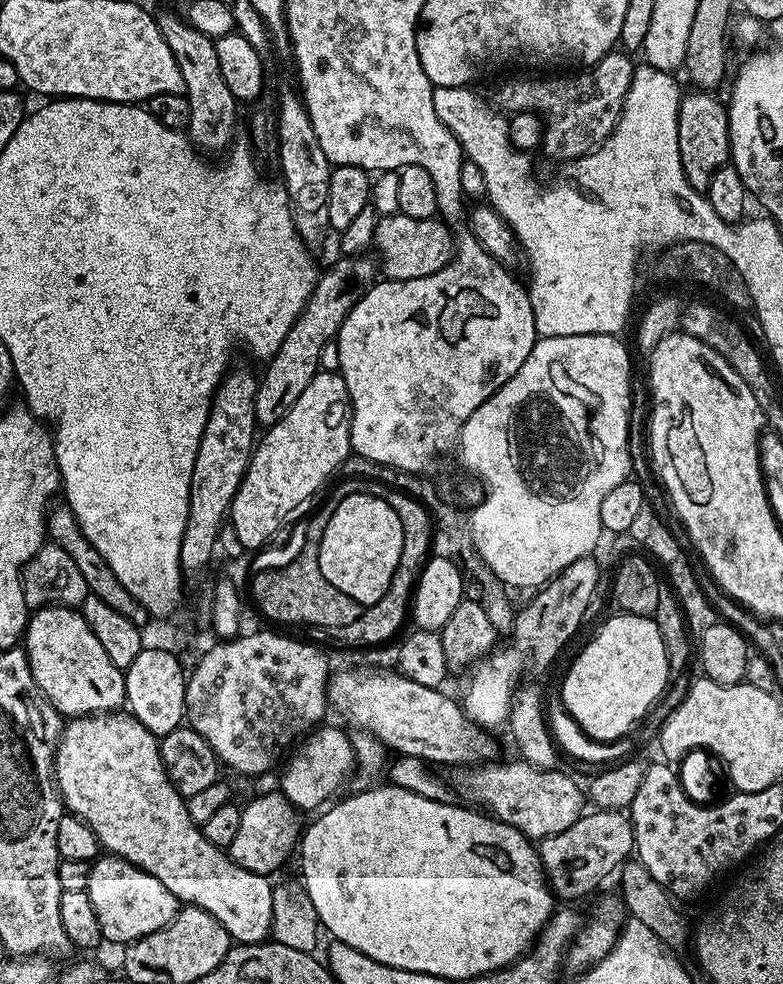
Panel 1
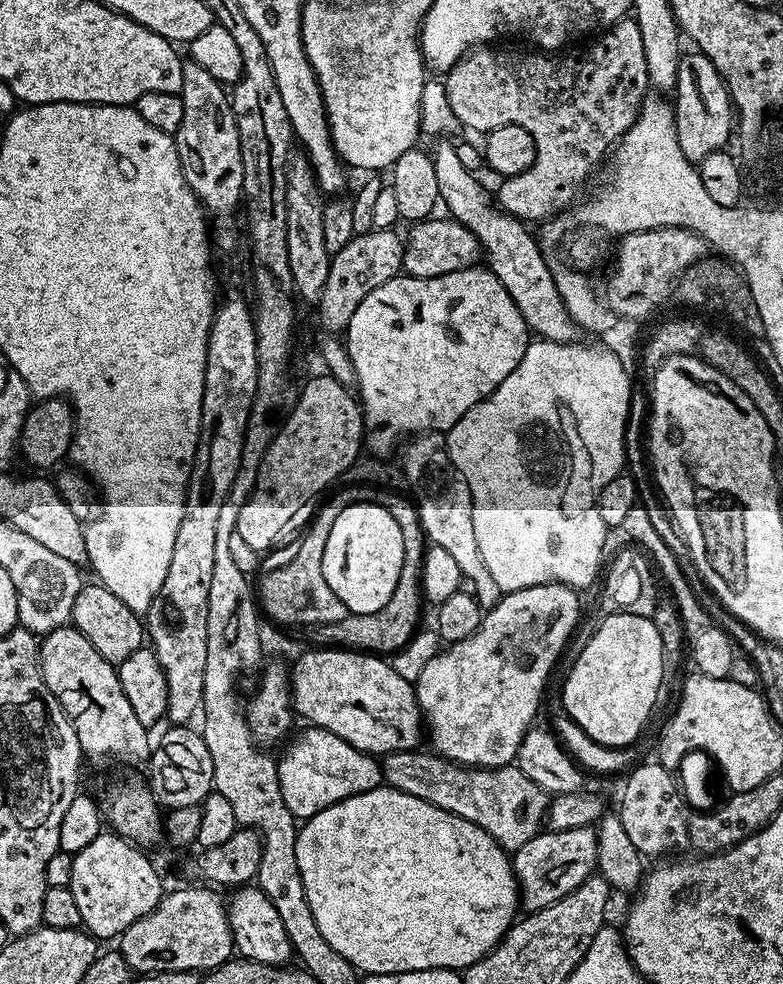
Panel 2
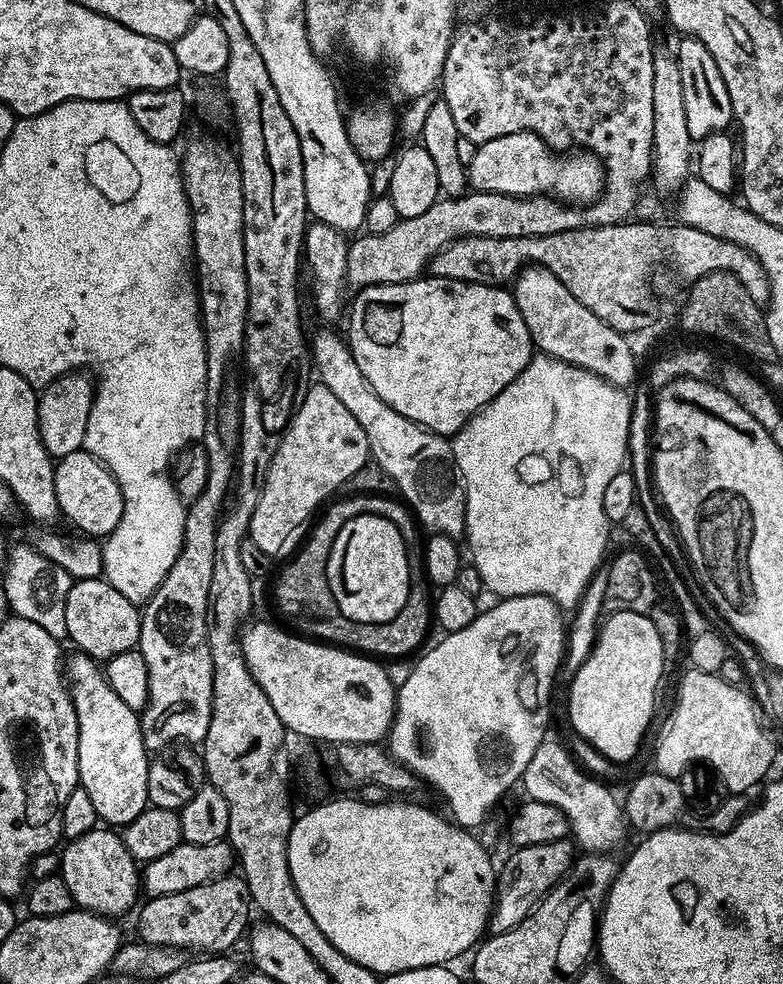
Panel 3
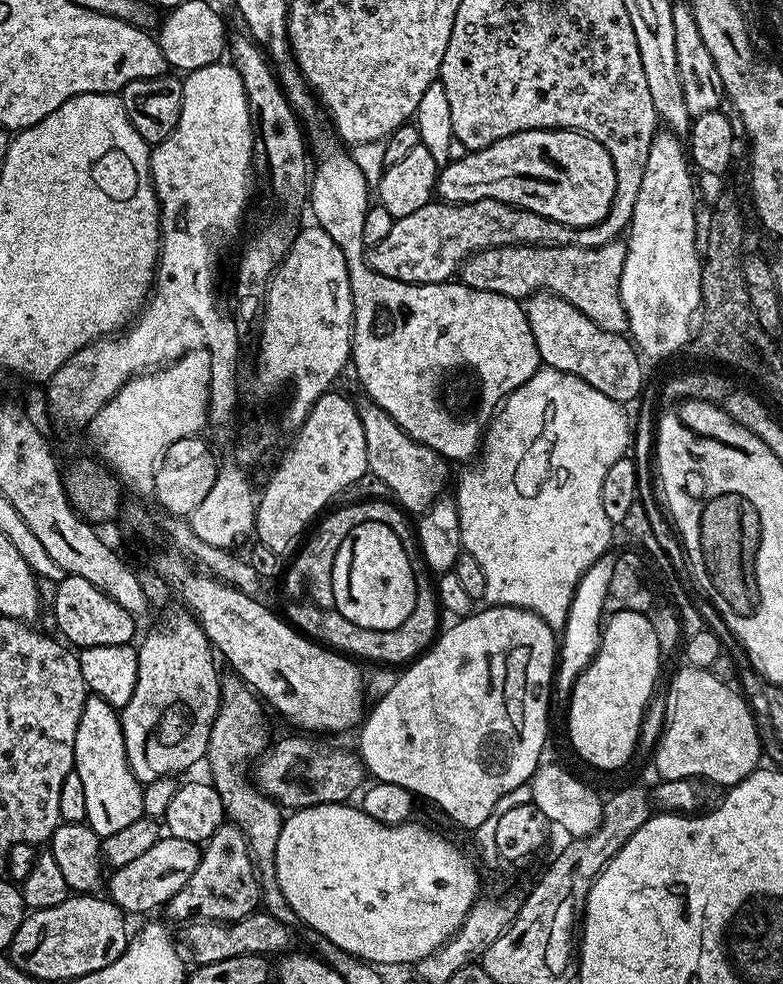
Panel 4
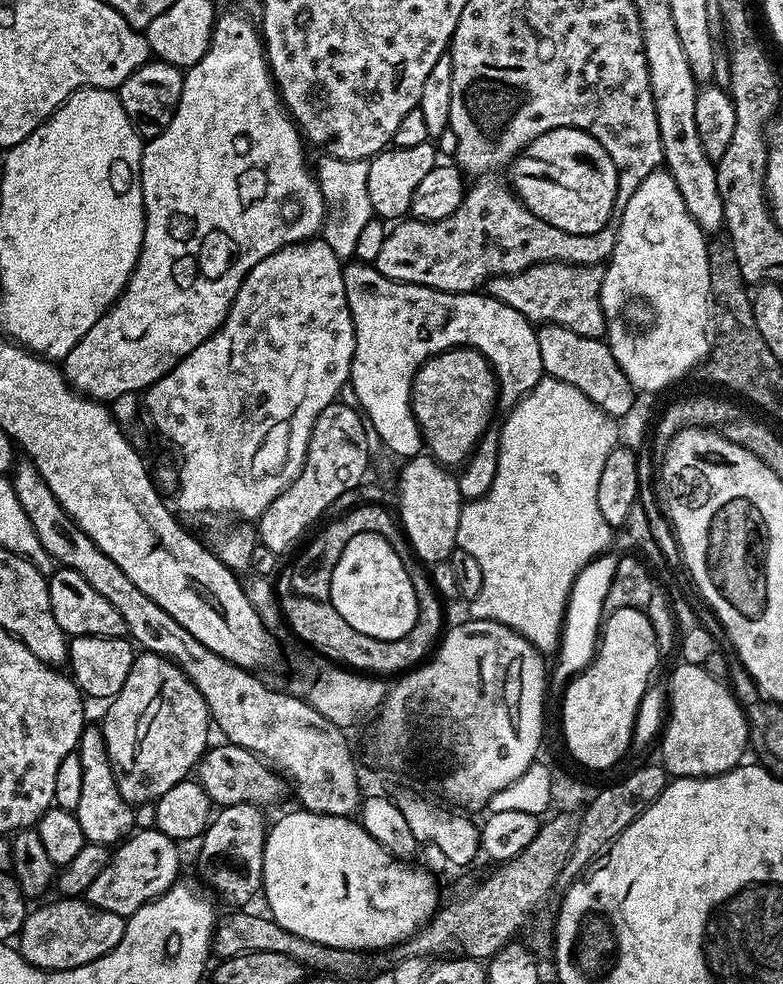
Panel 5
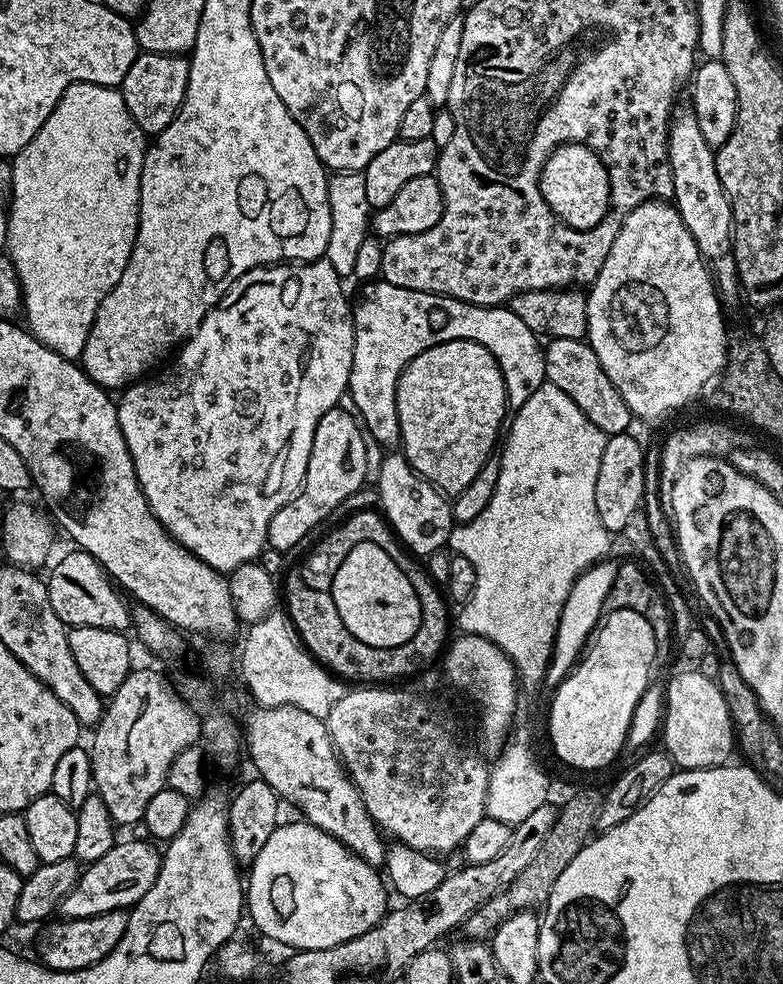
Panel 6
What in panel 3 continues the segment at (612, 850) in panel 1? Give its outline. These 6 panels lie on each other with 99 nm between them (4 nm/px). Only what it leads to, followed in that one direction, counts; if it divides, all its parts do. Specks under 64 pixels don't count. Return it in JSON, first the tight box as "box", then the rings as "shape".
{"box":[487,838,574,934],"shape":[[[565,838],[554,842],[542,842],[542,846],[526,846],[515,849],[511,853],[513,856],[505,862],[504,869],[499,869],[496,881],[496,898],[492,906],[492,916],[488,920],[487,931],[492,934],[505,932],[514,926],[518,926],[518,922],[525,920],[528,913],[544,899],[544,895],[568,873],[574,859],[572,848],[574,849],[573,841]]]}

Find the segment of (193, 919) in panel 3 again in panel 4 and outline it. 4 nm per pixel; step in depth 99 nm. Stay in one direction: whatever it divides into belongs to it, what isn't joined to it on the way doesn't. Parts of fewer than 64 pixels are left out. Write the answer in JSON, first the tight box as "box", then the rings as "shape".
{"box":[167,822,262,920],"shape":[[[225,822],[218,831],[203,845],[198,870],[190,874],[190,882],[168,899],[167,919],[193,919],[192,912],[205,920],[241,920],[262,904],[262,885],[256,870],[256,862],[248,849],[248,839],[242,834],[238,825]]]}

